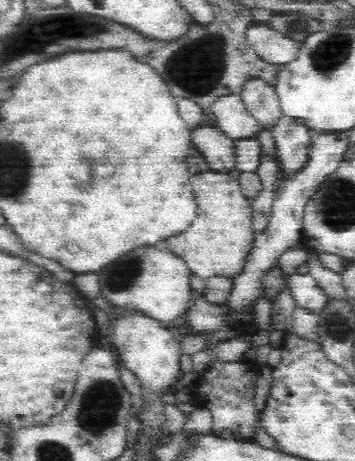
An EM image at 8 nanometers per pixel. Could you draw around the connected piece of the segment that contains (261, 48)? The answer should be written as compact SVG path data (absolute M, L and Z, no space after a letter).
M250 22L245 28L245 39L250 49L256 51L262 59L278 65L295 61L303 48L303 42L275 30L267 22Z

